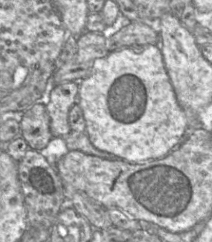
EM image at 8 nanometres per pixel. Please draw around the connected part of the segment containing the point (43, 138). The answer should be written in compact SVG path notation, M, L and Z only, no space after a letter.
M42 102L34 103L24 112L20 127L21 136L30 149L42 151L53 138L47 108Z

